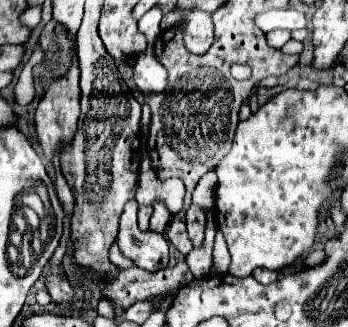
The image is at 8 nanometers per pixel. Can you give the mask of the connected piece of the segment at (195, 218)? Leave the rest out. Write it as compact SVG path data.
M190 205L186 213L186 223L188 223L188 235L192 239L194 247L202 247L204 243L204 227L206 227L206 215L200 207Z

